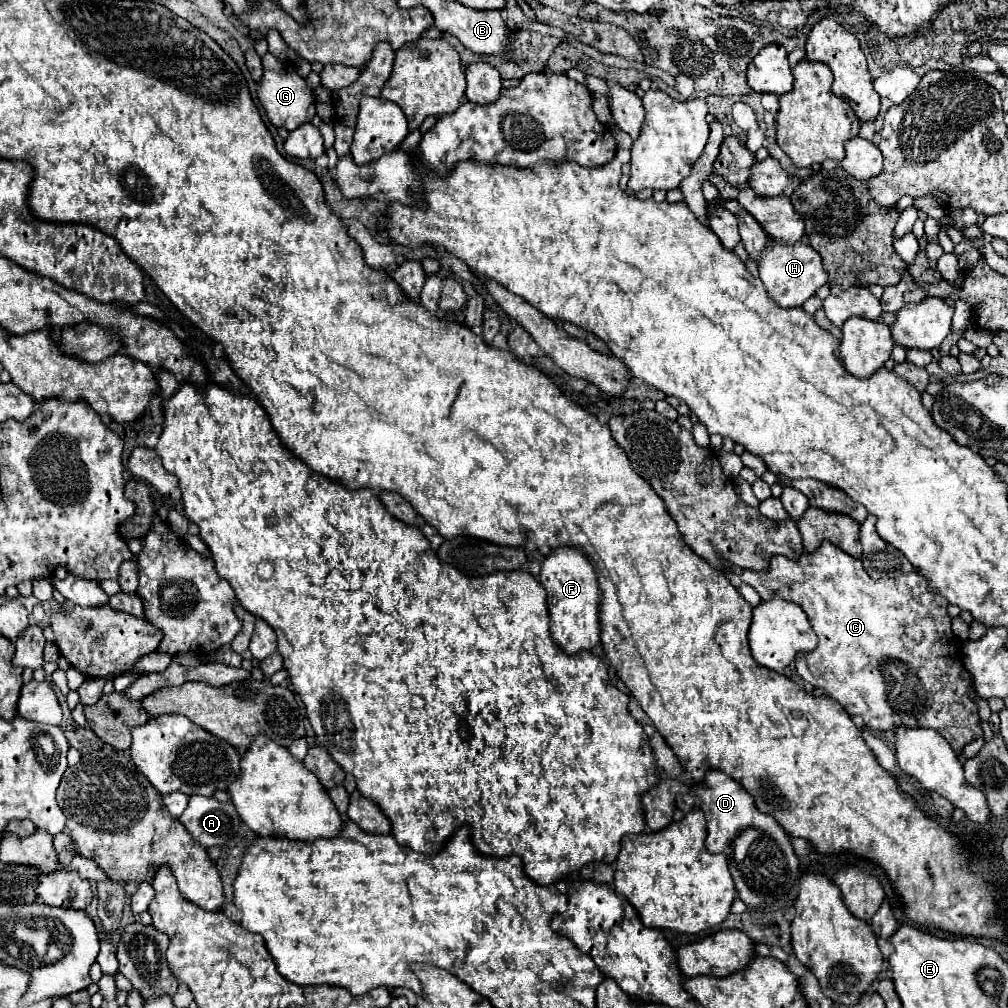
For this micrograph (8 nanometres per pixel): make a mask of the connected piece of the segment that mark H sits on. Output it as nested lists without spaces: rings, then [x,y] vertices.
[[[796,242],[792,246],[774,244],[772,248],[764,250],[760,264],[760,280],[764,282],[764,288],[772,300],[776,300],[782,308],[796,308],[802,306],[810,296],[816,294],[816,290],[828,282],[828,274],[822,266],[820,254],[806,242]]]

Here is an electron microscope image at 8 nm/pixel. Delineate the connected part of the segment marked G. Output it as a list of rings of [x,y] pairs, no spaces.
[[[272,54],[262,56],[262,66],[264,66],[264,76],[258,86],[258,100],[262,102],[268,120],[276,128],[286,128],[286,130],[294,130],[300,124],[310,122],[316,116],[316,110],[314,110],[316,100],[312,96],[312,90],[306,86],[306,80],[302,76],[298,76],[298,72],[294,70],[292,64],[280,62]]]

